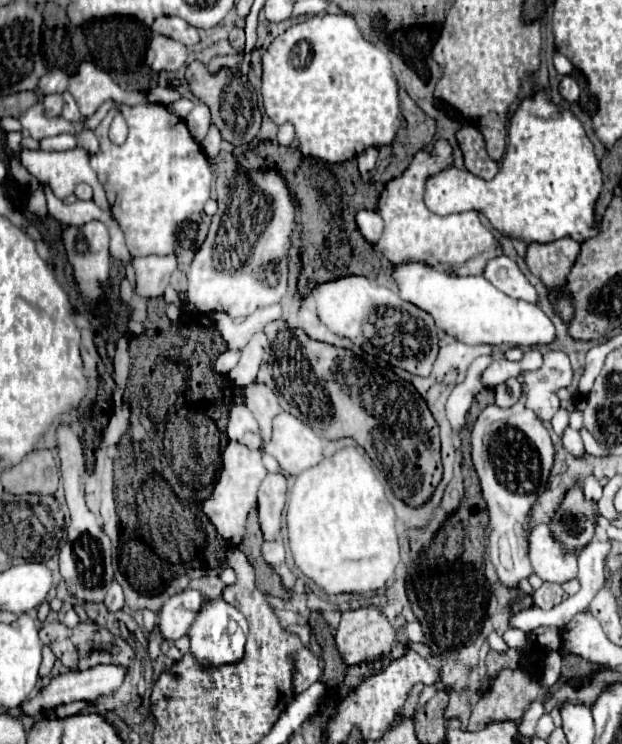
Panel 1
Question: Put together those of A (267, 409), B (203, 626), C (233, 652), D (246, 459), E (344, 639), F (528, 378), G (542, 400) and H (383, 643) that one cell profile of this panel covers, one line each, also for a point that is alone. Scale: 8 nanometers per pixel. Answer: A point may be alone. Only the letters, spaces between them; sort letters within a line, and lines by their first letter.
A
B C
D
E H
F G

